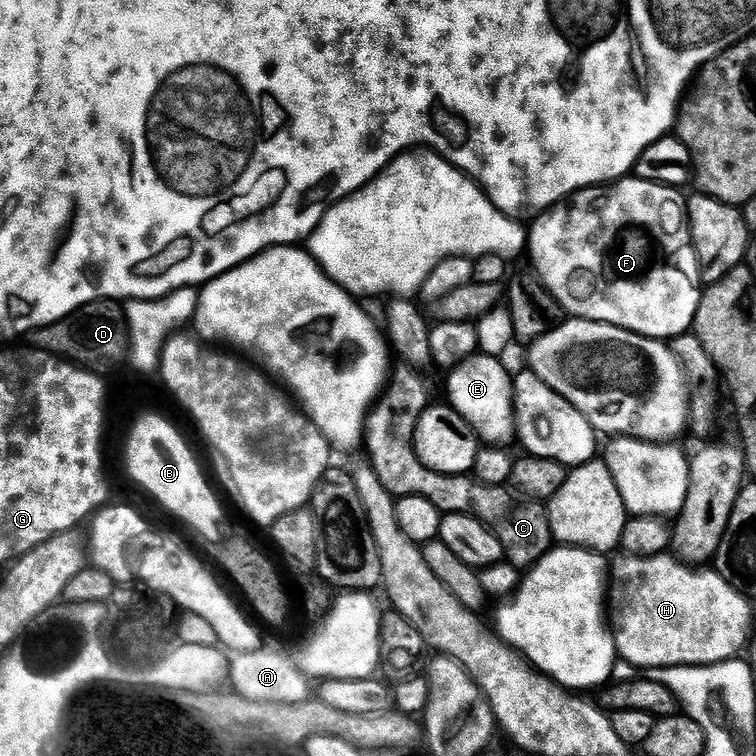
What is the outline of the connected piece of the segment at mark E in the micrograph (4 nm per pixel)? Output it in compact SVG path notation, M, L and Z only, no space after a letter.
M477 354L463 360L451 369L448 380L448 396L451 407L463 416L472 431L485 445L507 446L518 436L516 406L514 403L514 380L504 369L503 359Z

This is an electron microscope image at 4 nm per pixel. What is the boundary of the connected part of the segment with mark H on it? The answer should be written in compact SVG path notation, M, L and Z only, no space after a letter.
M620 554L610 564L610 624L616 637L616 650L623 663L625 660L636 668L698 668L737 659L750 644L752 604L749 597L734 590L715 570L697 570L672 554Z

